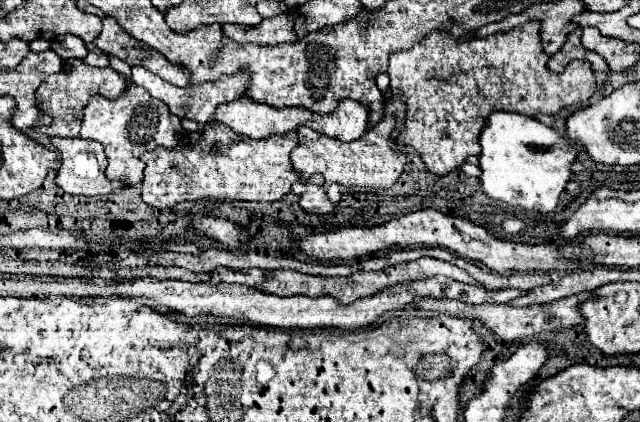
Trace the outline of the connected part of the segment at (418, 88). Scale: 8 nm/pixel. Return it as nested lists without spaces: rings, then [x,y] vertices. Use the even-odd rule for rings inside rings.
[[[524,23],[516,27],[516,31],[508,31],[502,35],[490,35],[484,39],[452,39],[446,33],[432,33],[416,47],[390,55],[390,89],[400,91],[406,99],[406,123],[396,137],[398,145],[410,145],[422,157],[426,169],[434,175],[448,175],[458,171],[468,157],[480,157],[478,137],[486,125],[486,119],[494,111],[512,111],[522,115],[556,115],[560,109],[570,107],[580,101],[588,101],[596,91],[594,71],[586,61],[572,61],[564,73],[548,71],[548,57],[540,47],[540,23]]]

